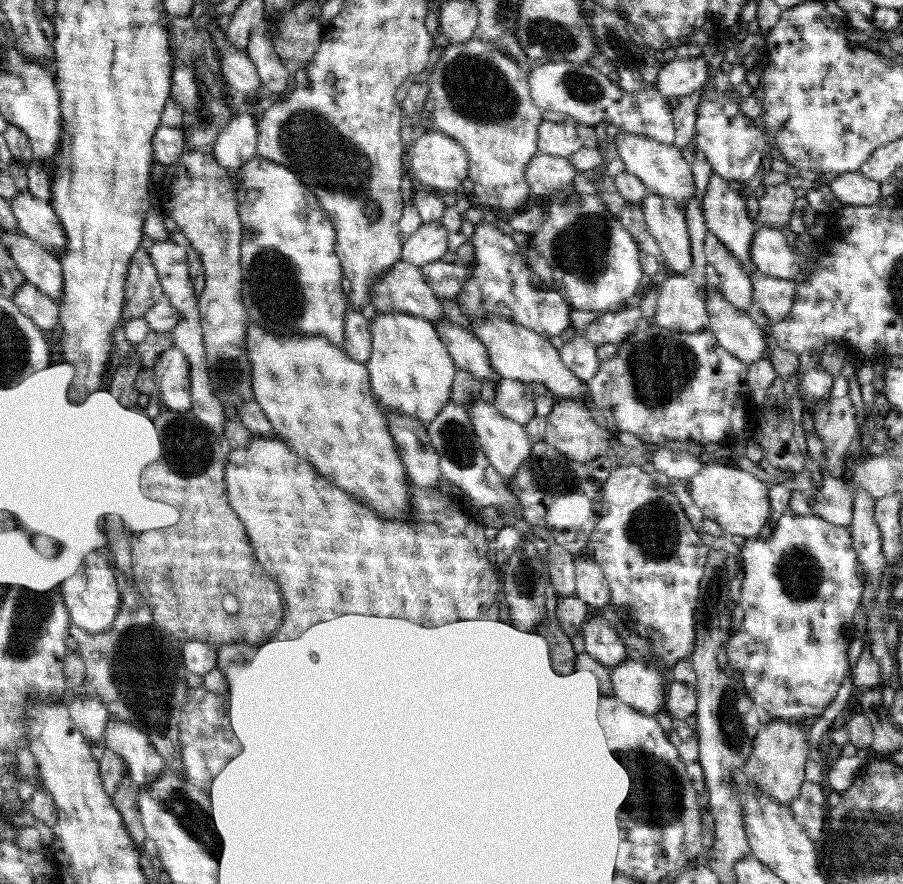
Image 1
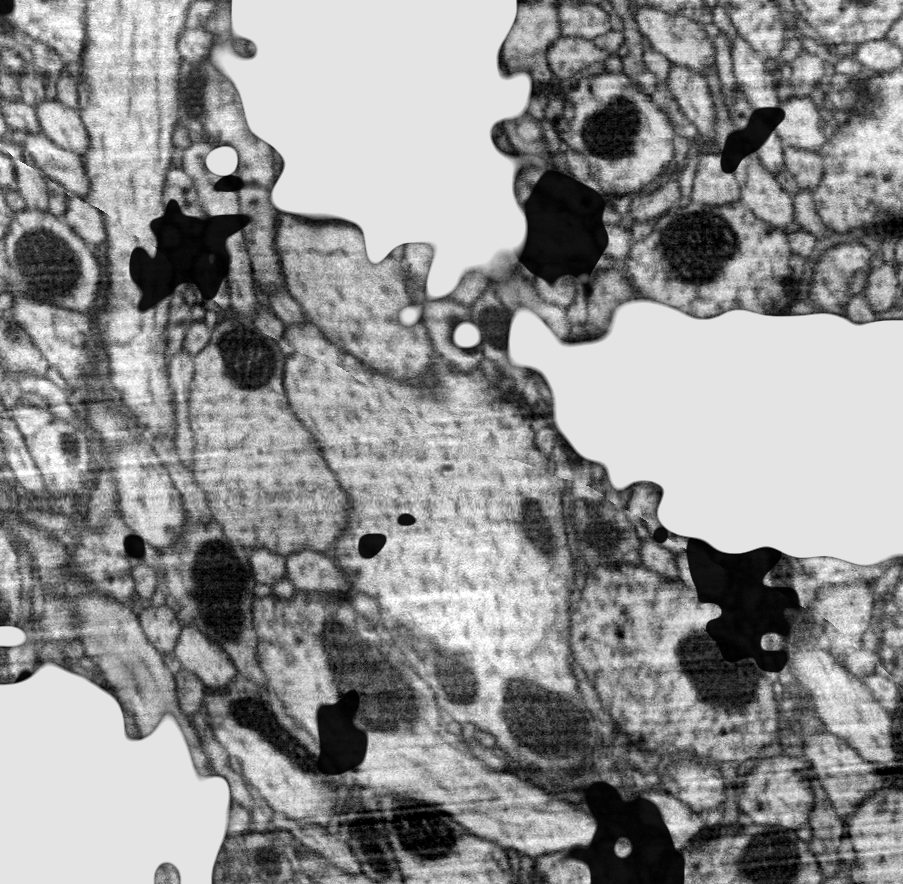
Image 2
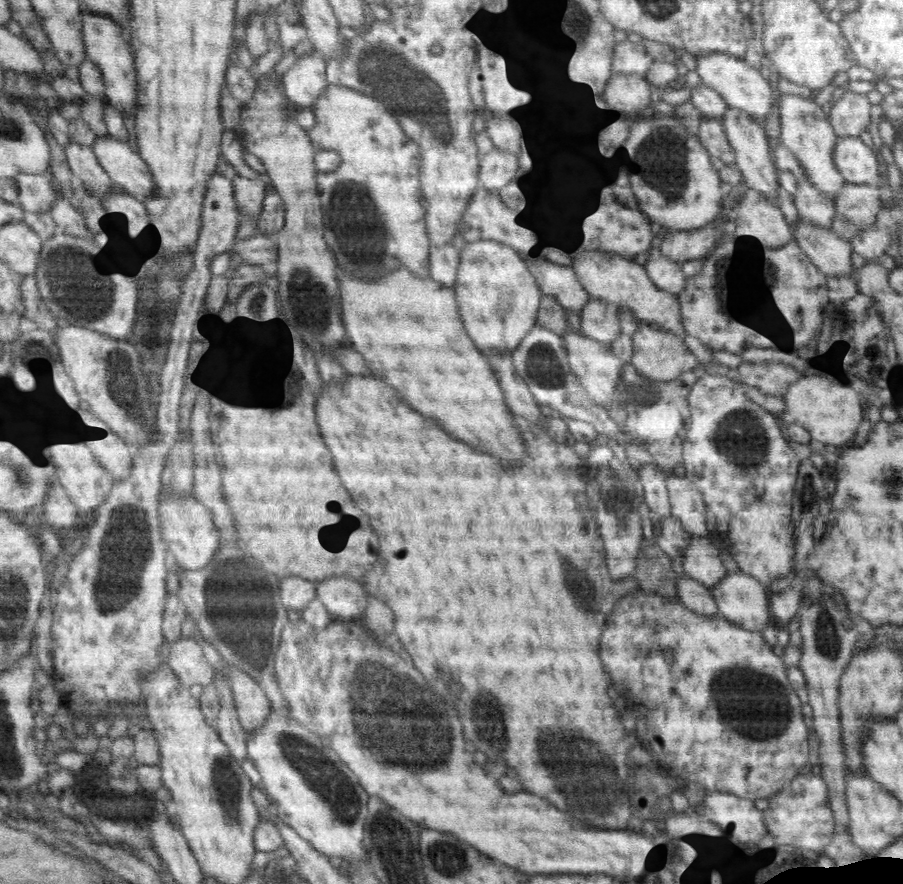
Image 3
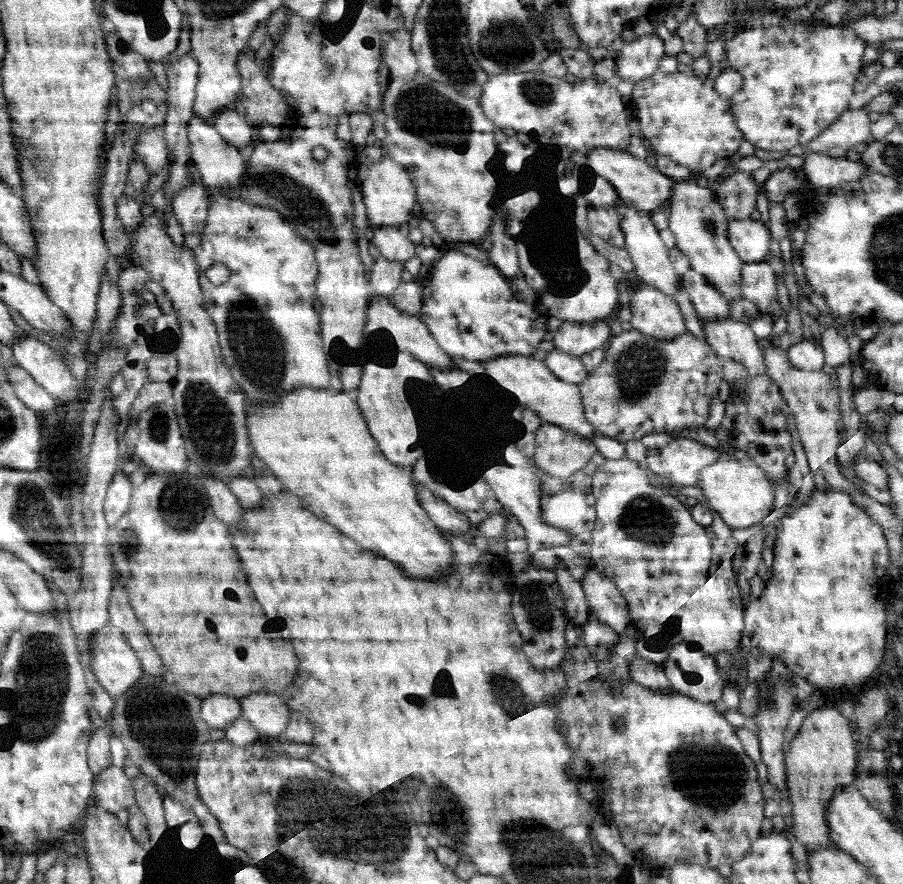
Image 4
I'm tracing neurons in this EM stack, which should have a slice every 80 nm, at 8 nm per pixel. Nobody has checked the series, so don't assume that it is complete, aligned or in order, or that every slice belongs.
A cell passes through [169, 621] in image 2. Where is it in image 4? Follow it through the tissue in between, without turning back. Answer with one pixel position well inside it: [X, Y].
[114, 791]

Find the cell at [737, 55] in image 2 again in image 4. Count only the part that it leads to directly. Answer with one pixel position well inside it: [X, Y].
[700, 223]

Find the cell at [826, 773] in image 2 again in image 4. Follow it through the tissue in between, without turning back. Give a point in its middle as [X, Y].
[840, 883]

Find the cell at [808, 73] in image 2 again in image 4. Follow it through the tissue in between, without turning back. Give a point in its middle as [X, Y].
[739, 194]

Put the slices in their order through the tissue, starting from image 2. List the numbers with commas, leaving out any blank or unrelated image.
2, 1, 3, 4

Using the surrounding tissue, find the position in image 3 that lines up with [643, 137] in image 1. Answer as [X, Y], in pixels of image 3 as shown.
[714, 50]

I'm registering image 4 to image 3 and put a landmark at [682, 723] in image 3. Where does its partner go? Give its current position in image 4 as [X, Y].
[634, 795]

